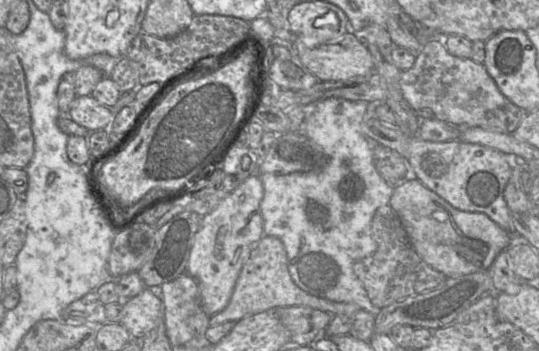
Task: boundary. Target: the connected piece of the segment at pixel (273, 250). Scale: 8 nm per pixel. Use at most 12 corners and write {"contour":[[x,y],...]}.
{"contour":[[264,235],[212,326],[290,306],[354,317],[358,304],[323,299],[289,274],[283,243]]}

